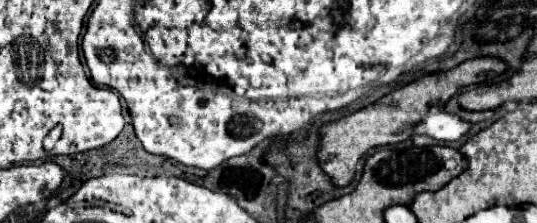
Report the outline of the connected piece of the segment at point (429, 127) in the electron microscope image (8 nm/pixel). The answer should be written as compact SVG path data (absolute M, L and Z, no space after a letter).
M430 110L418 124L418 132L440 142L460 140L470 128L472 124L462 122L458 116L452 116L444 110Z

